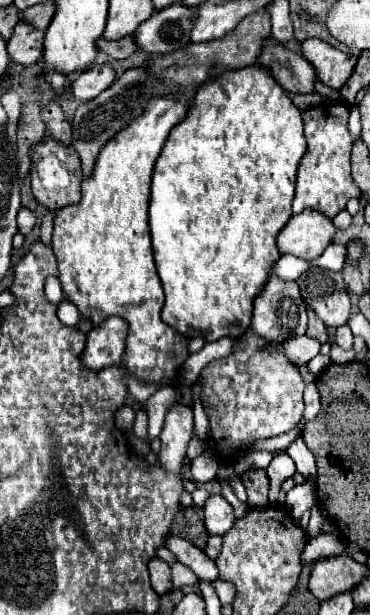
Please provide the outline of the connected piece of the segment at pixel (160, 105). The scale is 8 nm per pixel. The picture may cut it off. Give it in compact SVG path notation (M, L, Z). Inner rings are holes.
M154 98L146 106L146 112L138 116L130 126L110 140L104 150L98 154L94 174L82 182L82 200L74 206L56 210L54 214L54 236L52 252L58 260L58 280L62 284L66 300L76 304L82 312L82 318L90 320L92 326L100 326L108 316L120 316L128 322L128 338L124 352L124 370L128 376L134 376L142 382L160 384L162 380L178 382L180 366L190 356L188 338L178 330L162 322L160 310L164 304L164 290L156 274L150 228L148 228L148 202L150 202L150 180L156 158L168 138L172 126L176 126L188 112L188 100L178 98Z

